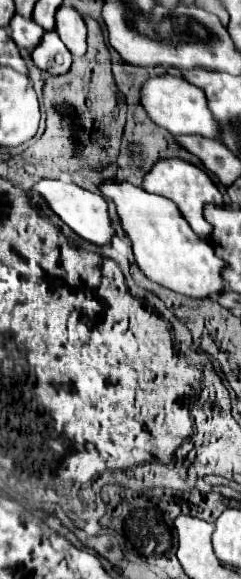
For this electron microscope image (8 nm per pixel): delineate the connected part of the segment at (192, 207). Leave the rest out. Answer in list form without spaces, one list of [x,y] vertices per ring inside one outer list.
[[[164,159],[164,161],[158,161],[156,167],[152,167],[152,171],[146,175],[144,187],[148,193],[156,193],[156,195],[164,195],[166,199],[172,199],[176,203],[176,207],[180,209],[180,213],[184,215],[184,219],[188,221],[188,225],[192,227],[192,231],[200,239],[210,239],[212,225],[204,219],[204,205],[214,203],[214,201],[216,201],[216,205],[224,205],[224,201],[222,201],[218,187],[214,185],[214,181],[208,177],[206,171],[186,163],[182,159]]]

